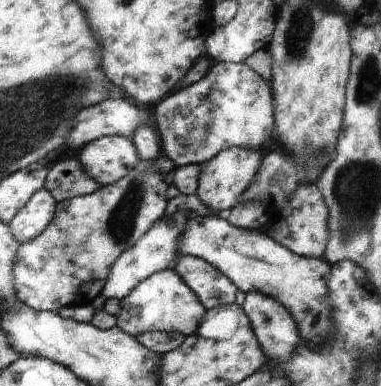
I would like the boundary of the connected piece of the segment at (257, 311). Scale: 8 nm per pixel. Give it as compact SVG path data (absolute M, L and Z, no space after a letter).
M248 293L241 307L265 356L288 361L302 342L289 310L264 293Z

